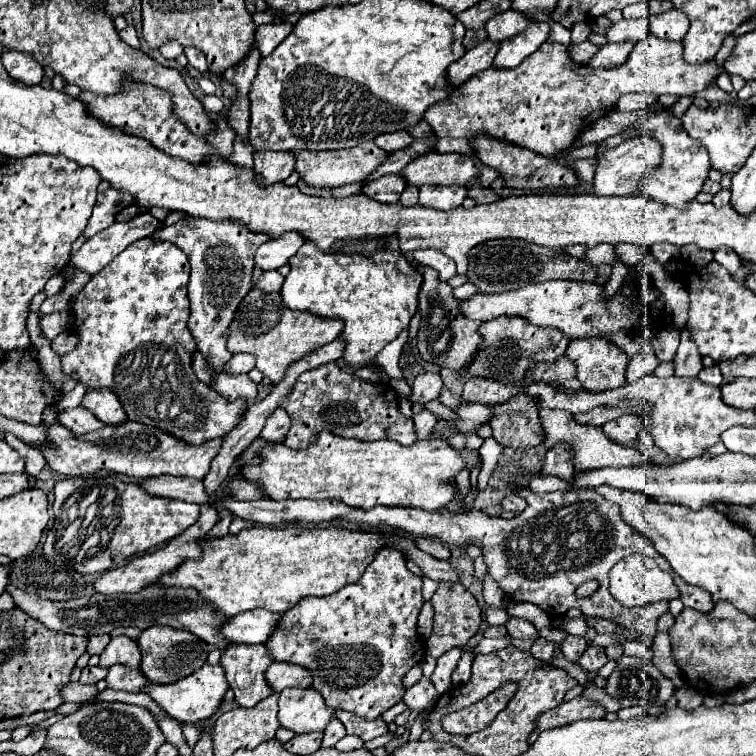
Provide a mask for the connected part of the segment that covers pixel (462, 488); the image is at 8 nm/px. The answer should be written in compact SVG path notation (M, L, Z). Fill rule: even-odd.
M462 468L458 474L456 474L456 484L458 484L458 494L460 496L466 496L470 492L470 470L468 468Z

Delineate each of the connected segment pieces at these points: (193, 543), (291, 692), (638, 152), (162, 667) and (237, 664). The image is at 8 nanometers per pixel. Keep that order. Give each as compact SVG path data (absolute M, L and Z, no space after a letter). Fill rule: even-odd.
M200 506L200 508L202 508L202 510L200 510L202 514L200 514L198 522L196 522L192 528L188 528L182 536L170 540L166 546L162 546L162 548L158 548L158 550L154 550L154 552L136 556L136 558L132 558L130 562L126 562L126 564L122 564L122 566L116 566L116 568L112 568L112 570L108 570L108 572L104 572L104 574L94 582L96 592L102 592L102 594L140 592L142 588L146 588L146 586L158 582L160 576L164 576L164 574L176 570L184 560L200 560L200 558L202 558L202 546L200 546L198 542L200 542L200 540L206 536L206 532L218 522L218 510L212 510L210 506ZM104 586L108 586L110 590L104 590Z
M286 688L280 692L278 706L280 724L296 734L322 732L334 714L314 688Z
M636 136L624 140L616 148L608 148L602 152L602 157L597 159L596 174L594 174L593 193L600 196L628 196L638 192L638 180L654 172L660 164L660 144L646 136Z
M170 626L146 628L138 638L138 646L142 650L140 670L144 672L148 682L154 682L154 684L170 684L188 676L190 672L196 672L206 662L210 652L210 646L198 636L192 636L192 632L176 630Z
M232 644L222 652L220 664L226 670L226 680L240 706L254 708L274 692L264 678L264 672L272 662L264 644Z

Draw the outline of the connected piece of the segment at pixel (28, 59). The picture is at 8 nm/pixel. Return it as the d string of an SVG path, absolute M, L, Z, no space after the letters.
M6 50L6 52L2 52L2 62L4 62L4 68L8 70L8 74L14 80L20 80L28 86L40 84L40 80L44 78L42 64L36 62L36 58L32 54Z

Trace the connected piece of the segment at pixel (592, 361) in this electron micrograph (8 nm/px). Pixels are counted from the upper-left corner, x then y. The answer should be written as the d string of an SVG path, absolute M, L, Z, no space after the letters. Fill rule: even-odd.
M572 340L566 354L574 360L578 368L578 382L584 390L604 392L626 382L628 356L610 340Z

